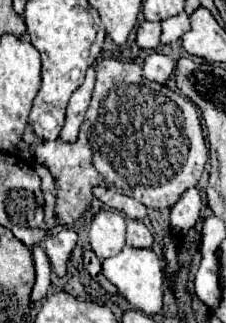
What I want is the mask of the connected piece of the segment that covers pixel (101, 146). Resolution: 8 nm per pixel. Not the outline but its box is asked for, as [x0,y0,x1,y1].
[35,59,209,227]

